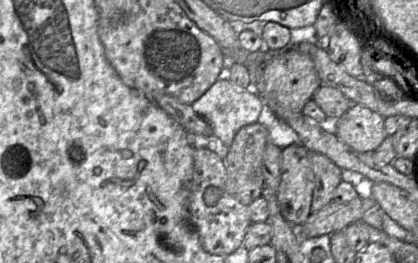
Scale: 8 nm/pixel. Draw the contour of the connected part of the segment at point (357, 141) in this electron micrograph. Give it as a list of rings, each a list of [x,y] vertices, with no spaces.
[[[353,103],[331,125],[339,140],[357,153],[374,152],[388,137],[385,118],[360,104]]]

